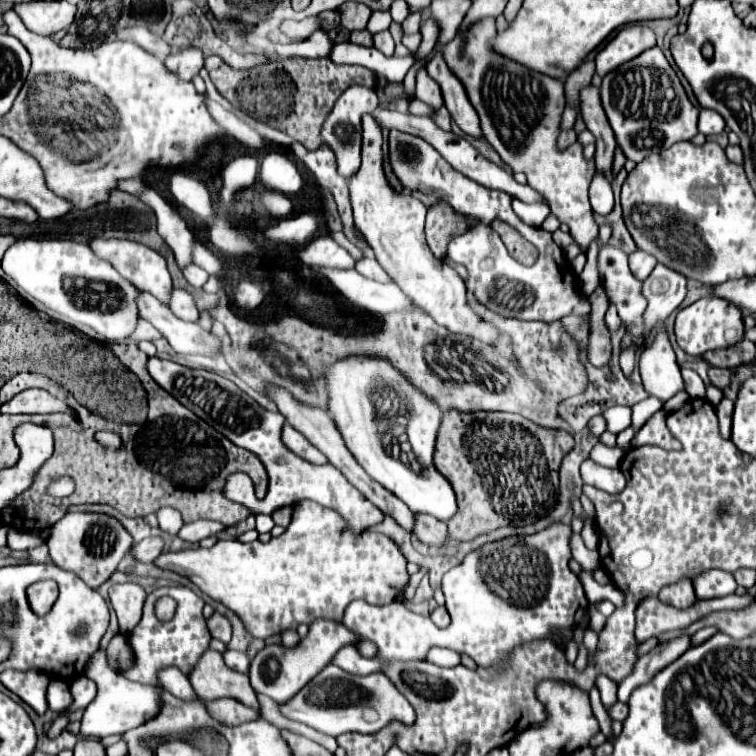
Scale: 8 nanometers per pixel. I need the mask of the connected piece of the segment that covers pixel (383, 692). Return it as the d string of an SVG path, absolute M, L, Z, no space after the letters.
M328 663L288 705L280 705L280 711L284 717L306 723L332 737L348 731L378 733L392 721L400 721L404 725L412 725L416 721L412 705L386 675L352 675L334 663Z

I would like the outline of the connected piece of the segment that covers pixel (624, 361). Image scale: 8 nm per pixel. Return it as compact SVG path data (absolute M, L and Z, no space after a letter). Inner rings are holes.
M628 347L628 349L624 349L622 351L622 355L620 355L620 367L622 367L622 371L626 373L626 375L630 375L632 373L632 369L634 369L634 365L636 365L636 351L638 347Z

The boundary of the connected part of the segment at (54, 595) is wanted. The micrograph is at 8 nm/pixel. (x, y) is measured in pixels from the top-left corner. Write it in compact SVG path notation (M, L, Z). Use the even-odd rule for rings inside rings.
M38 581L28 587L28 601L36 615L46 615L58 599L58 587L52 581Z

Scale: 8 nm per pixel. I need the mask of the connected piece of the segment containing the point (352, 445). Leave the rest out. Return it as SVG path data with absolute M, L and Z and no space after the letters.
M370 357L340 359L330 369L326 369L322 377L328 383L330 415L340 433L344 435L348 449L352 451L352 455L356 455L356 461L364 467L364 471L368 471L372 479L376 479L380 485L392 491L398 499L402 499L410 507L410 511L432 515L444 523L452 519L452 515L458 513L456 493L450 481L434 465L436 433L442 421L438 405L426 399L422 393L418 393L396 369L392 369L386 361L380 359Z

